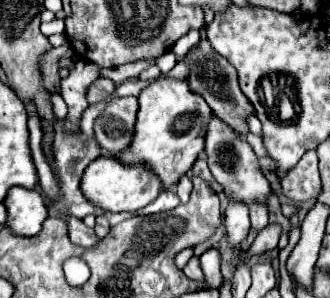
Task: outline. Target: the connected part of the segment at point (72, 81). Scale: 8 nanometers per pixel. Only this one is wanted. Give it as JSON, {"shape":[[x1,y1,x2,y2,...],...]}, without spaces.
{"shape":[[76,60,74,70,70,76,62,80,62,98,68,104,68,122,66,128,72,132,78,132,78,118,82,110,86,108,86,90,88,86,100,76,100,68,96,64,90,64,86,60]]}

